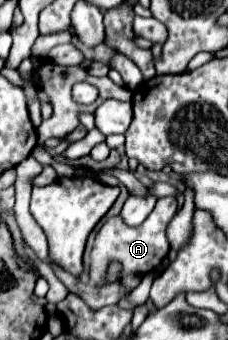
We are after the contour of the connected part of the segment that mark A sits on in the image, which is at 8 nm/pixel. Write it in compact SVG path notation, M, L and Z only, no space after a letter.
M161 197L151 211L151 215L139 225L139 227L129 227L121 215L111 217L103 223L101 235L95 239L95 247L91 251L91 263L89 263L89 279L95 287L107 285L107 273L109 265L113 261L121 263L121 273L119 279L125 279L127 275L149 275L153 273L161 261L169 253L169 241L167 241L167 225L177 213L177 199L175 197Z

